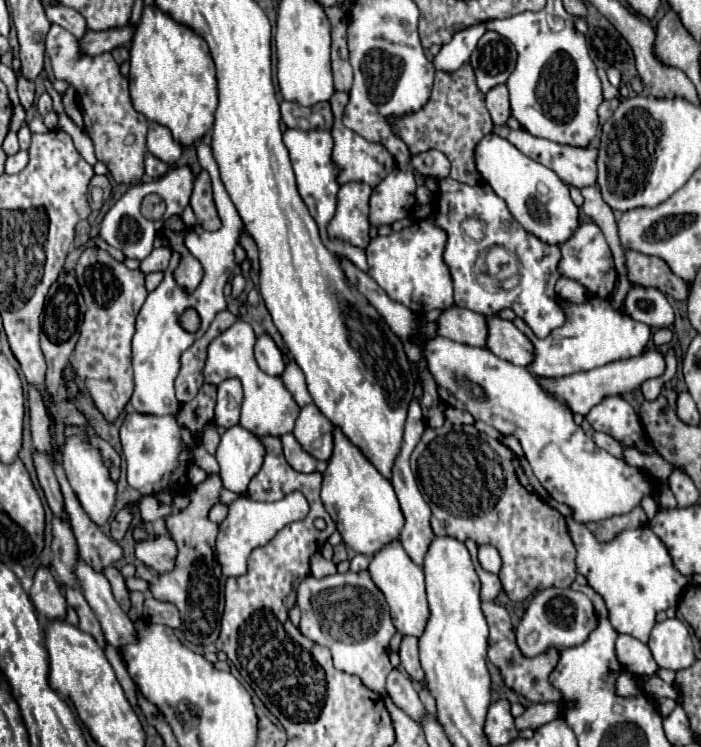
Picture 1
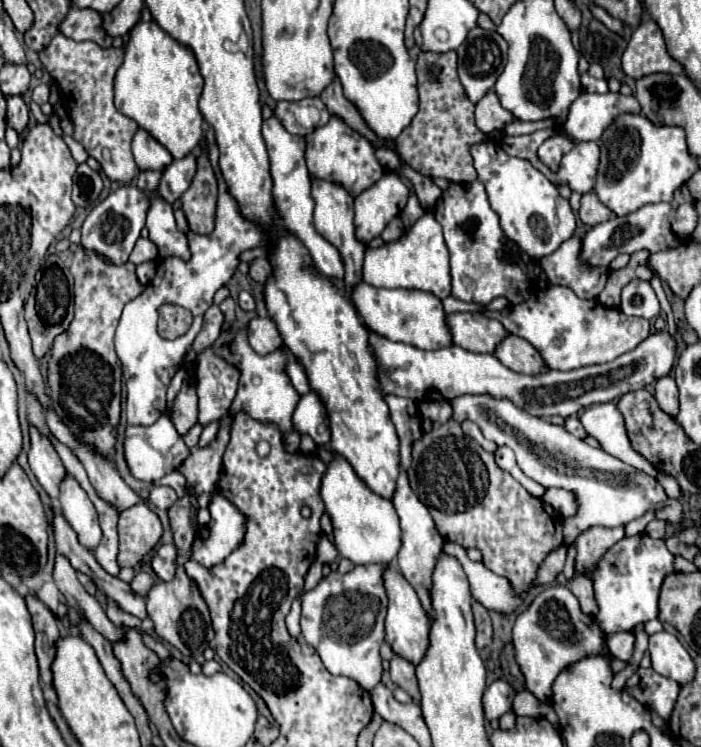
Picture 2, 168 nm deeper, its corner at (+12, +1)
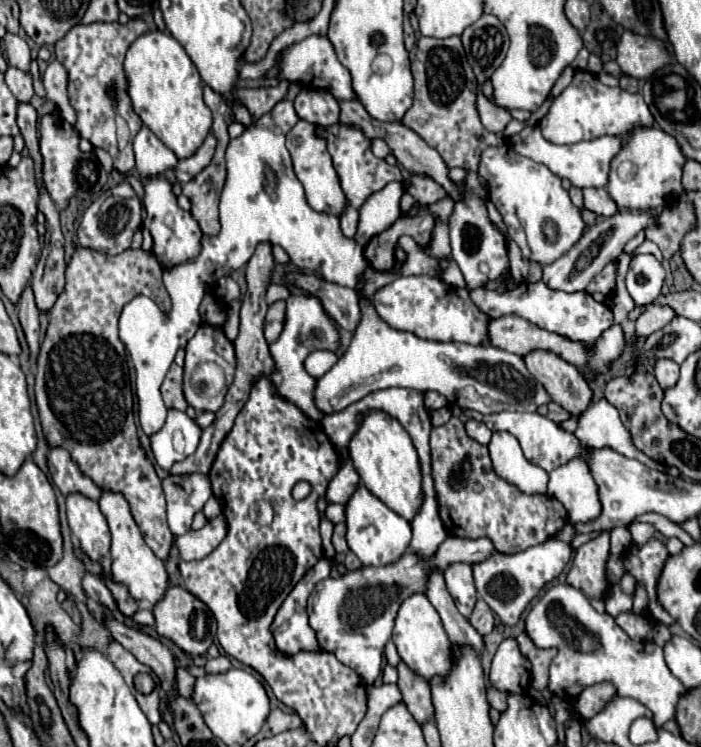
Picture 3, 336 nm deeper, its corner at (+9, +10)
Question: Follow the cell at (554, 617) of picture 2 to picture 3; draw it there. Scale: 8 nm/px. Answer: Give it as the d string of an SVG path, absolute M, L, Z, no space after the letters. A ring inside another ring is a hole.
M571 585L551 587L529 611L525 619L527 635L537 647L555 647L557 655L551 663L549 691L575 699L579 693L603 681L615 685L619 697L631 697L643 703L653 713L655 727L663 727L675 719L675 707L679 697L685 693L683 683L669 671L663 659L663 647L653 641L633 641L611 615L597 613L589 599Z

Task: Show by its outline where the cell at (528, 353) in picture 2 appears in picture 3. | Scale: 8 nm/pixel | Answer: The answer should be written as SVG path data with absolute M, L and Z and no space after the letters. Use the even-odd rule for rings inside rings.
M531 351L525 357L529 373L545 387L551 401L567 409L573 417L589 407L593 391L581 371L551 351Z

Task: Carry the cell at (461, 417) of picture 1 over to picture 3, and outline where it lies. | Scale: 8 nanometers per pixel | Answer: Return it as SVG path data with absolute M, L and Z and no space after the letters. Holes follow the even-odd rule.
M427 391L427 393L425 393L425 407L427 407L429 411L441 409L441 407L445 407L445 405L447 405L447 399L445 399L443 395L439 395L439 393L435 393L435 391Z

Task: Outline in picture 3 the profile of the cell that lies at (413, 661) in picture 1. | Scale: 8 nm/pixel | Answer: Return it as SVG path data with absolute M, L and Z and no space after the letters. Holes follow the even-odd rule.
M403 661L397 665L399 671L399 691L403 695L403 703L409 709L409 713L413 715L413 719L423 725L427 721L433 719L433 703L431 703L431 691L429 691L429 683L421 677L417 677Z

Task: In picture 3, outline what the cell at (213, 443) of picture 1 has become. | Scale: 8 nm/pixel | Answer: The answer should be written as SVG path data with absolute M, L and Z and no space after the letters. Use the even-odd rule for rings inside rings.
M175 363L171 365L171 369L161 385L161 395L169 409L179 409L179 411L187 409L187 401L183 395L183 369L179 365L175 365Z

